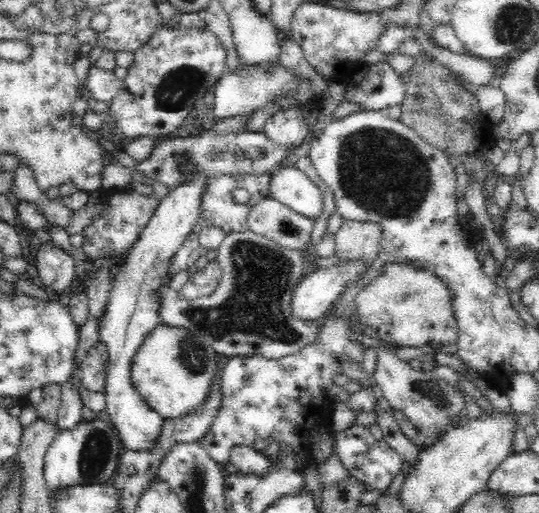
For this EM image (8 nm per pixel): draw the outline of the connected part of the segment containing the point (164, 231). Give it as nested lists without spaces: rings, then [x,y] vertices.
[[[191,174],[175,188],[169,188],[167,194],[158,200],[157,208],[139,240],[128,250],[127,260],[115,275],[109,290],[107,306],[99,324],[100,342],[108,352],[105,394],[106,410],[110,424],[122,440],[123,448],[146,449],[158,435],[164,423],[160,415],[154,412],[139,394],[131,382],[133,357],[145,338],[158,324],[158,296],[156,288],[169,284],[167,264],[174,252],[184,243],[187,235],[194,230],[202,212],[202,199],[209,185],[210,174]]]

